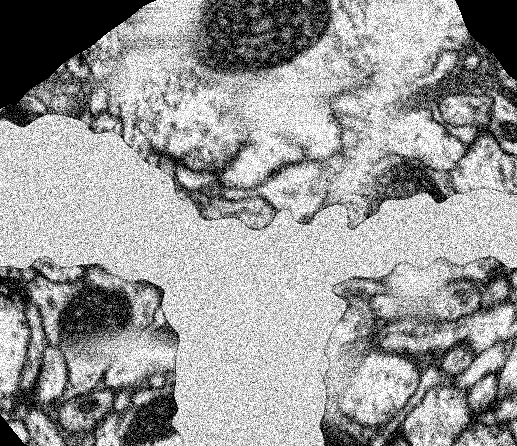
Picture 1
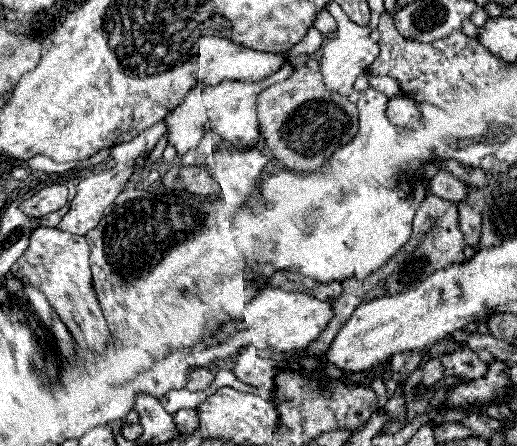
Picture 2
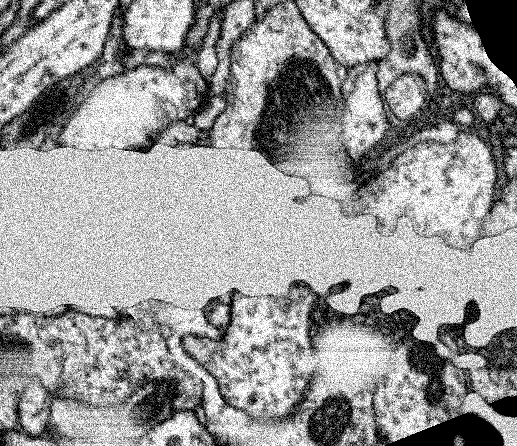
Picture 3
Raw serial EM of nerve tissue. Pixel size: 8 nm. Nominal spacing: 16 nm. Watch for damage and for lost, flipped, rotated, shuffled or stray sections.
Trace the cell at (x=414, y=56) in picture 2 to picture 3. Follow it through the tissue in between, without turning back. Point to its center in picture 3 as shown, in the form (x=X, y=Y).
(x=100, y=361)

